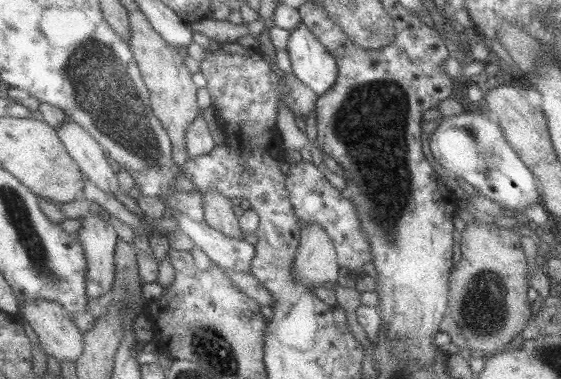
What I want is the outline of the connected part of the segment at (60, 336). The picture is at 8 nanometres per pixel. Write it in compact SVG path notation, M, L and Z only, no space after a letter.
M25 301L18 305L18 310L20 318L32 326L47 356L54 356L59 362L76 362L82 353L83 332L58 302Z

